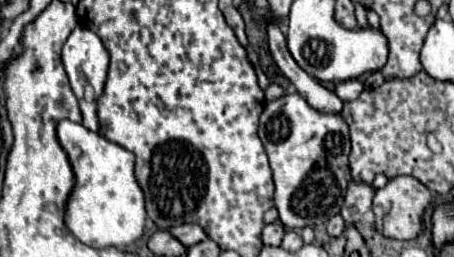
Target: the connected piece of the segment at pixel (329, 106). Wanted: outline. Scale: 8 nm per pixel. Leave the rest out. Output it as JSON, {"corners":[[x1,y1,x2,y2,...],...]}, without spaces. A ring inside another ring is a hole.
{"corners":[[277,22,267,24,267,36,269,36,269,50,279,66,279,70,289,78,289,82,297,88,297,92,317,110,321,112,341,112,343,100,337,98,331,90,323,88,317,80,313,80,289,54,287,42,283,32,279,30]]}

